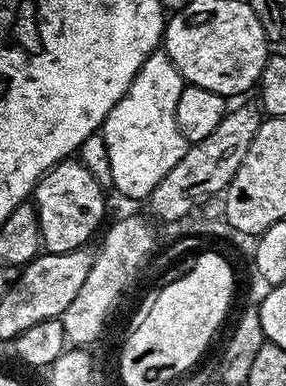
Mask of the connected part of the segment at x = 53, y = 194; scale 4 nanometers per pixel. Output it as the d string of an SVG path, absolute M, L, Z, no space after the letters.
M76 161L59 162L36 183L34 205L40 225L40 245L49 254L74 252L87 247L88 241L92 237L95 239L98 231L105 225L104 190L100 187L99 180L82 163Z

